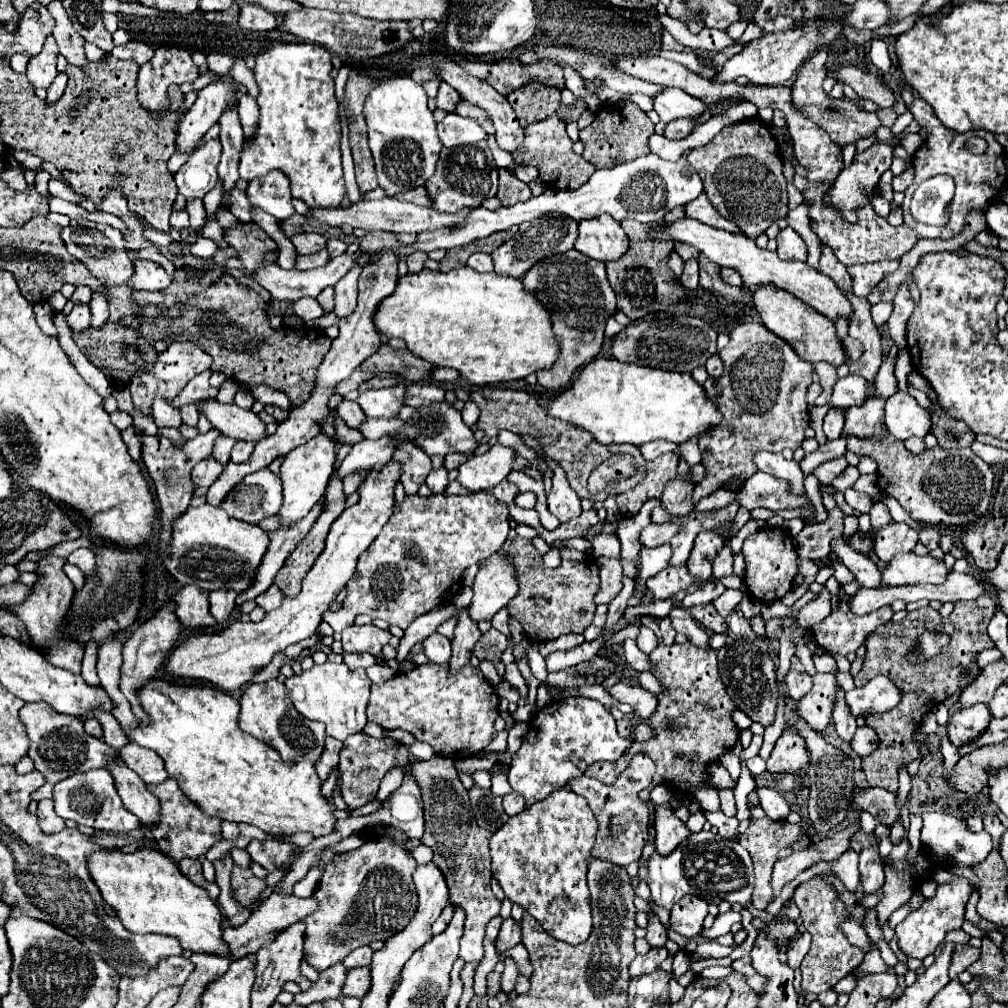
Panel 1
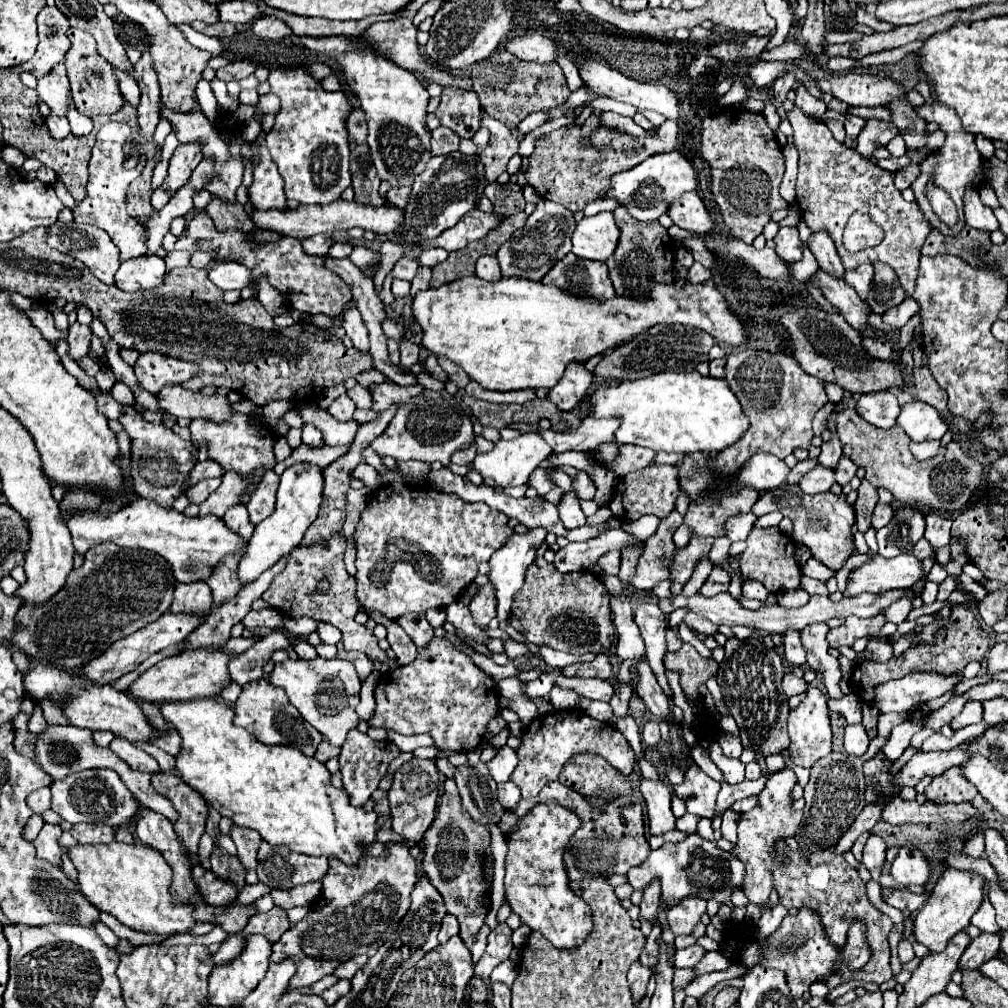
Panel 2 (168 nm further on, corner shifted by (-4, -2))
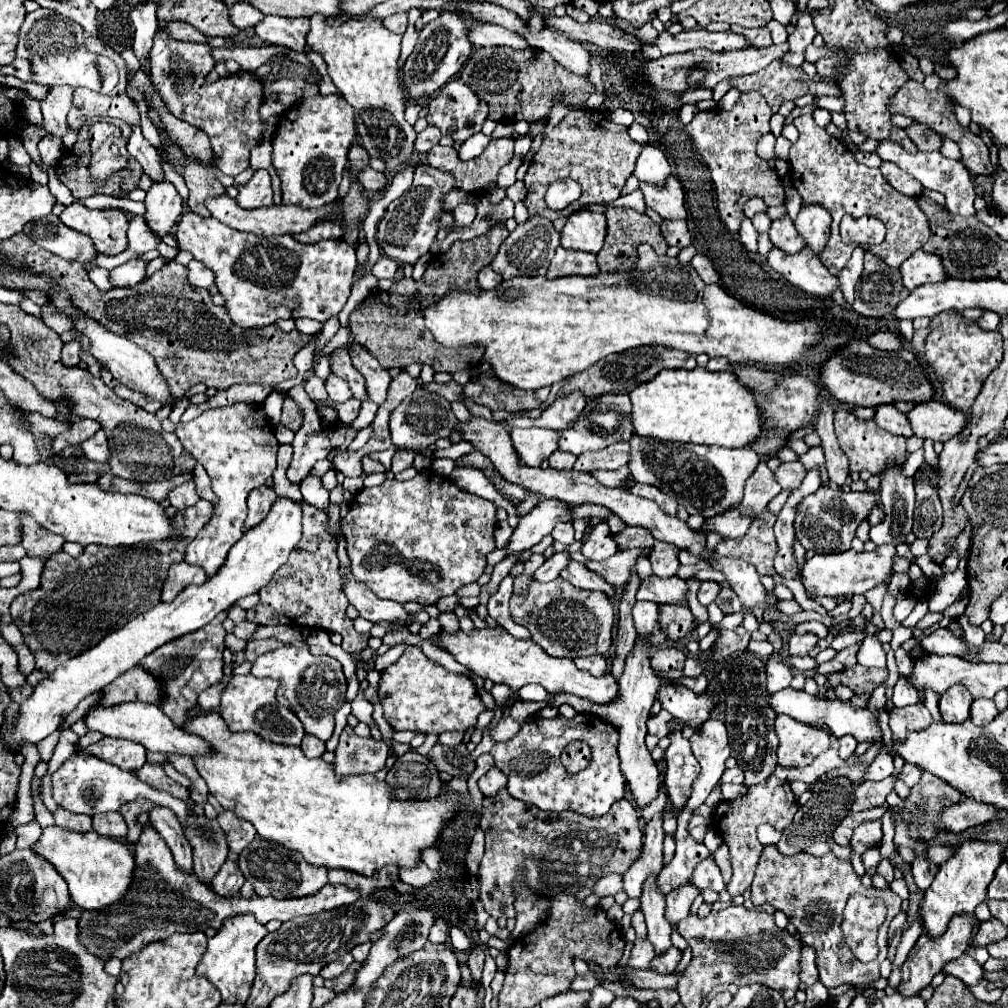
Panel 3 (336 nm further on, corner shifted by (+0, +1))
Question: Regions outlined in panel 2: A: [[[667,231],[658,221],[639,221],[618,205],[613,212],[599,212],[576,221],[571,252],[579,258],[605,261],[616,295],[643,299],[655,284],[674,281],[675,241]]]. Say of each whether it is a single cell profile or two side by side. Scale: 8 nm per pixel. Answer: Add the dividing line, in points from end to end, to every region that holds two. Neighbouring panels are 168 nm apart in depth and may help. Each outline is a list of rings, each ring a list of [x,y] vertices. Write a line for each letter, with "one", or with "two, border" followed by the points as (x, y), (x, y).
A: two, border (612, 212), (614, 222), (619, 231), (618, 242), (612, 254), (604, 260)

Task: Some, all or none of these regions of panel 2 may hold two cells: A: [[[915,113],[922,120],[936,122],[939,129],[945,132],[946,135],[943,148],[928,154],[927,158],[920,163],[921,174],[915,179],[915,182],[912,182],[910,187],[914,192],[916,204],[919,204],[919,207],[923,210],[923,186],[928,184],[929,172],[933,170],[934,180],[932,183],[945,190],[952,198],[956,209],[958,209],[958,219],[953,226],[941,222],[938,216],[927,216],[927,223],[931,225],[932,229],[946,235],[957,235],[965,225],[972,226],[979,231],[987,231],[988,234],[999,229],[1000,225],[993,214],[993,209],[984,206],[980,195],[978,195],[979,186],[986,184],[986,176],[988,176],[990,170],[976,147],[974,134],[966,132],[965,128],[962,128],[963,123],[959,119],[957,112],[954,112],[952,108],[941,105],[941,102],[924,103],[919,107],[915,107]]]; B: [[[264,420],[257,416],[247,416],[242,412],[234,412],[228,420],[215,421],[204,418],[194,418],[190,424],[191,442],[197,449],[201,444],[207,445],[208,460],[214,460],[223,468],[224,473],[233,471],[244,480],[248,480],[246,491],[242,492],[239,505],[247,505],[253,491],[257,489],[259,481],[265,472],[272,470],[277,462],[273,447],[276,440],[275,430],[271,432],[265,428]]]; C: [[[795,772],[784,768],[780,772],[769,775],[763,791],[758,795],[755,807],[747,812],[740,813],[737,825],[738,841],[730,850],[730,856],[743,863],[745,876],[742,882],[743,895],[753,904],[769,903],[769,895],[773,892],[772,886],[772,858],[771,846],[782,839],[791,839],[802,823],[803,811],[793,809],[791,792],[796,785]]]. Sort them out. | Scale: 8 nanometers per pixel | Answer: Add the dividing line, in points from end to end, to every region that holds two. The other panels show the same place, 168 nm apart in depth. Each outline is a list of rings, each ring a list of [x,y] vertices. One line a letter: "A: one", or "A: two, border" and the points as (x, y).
A: two, border (978, 186), (969, 185), (963, 195), (962, 214), (966, 224)
B: one
C: one

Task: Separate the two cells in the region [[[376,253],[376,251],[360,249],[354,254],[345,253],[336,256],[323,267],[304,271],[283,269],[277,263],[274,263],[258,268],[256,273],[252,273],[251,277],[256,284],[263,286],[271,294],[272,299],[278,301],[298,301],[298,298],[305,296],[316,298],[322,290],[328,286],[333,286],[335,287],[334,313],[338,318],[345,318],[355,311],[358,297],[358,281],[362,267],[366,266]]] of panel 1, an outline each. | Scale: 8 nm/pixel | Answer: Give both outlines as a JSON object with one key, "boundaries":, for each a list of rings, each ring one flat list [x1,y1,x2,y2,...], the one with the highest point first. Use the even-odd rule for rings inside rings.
{"boundaries":[[[365,249,357,250,354,254,341,254,328,261,328,264,323,267,315,269,308,269,300,271,297,269,283,269,280,268,277,263,269,264,264,267,260,267,256,270,256,273,252,273,251,277,259,286,263,286,264,289,271,294,272,299,281,301,298,301,301,297,316,298,322,290,328,286,335,287,335,284,339,282,339,279,345,275,349,269,353,266,361,265,366,266,370,259,376,255,376,251,369,251]],[[361,265,353,266,335,284,334,313,338,318,345,318,355,311,361,272]]]}

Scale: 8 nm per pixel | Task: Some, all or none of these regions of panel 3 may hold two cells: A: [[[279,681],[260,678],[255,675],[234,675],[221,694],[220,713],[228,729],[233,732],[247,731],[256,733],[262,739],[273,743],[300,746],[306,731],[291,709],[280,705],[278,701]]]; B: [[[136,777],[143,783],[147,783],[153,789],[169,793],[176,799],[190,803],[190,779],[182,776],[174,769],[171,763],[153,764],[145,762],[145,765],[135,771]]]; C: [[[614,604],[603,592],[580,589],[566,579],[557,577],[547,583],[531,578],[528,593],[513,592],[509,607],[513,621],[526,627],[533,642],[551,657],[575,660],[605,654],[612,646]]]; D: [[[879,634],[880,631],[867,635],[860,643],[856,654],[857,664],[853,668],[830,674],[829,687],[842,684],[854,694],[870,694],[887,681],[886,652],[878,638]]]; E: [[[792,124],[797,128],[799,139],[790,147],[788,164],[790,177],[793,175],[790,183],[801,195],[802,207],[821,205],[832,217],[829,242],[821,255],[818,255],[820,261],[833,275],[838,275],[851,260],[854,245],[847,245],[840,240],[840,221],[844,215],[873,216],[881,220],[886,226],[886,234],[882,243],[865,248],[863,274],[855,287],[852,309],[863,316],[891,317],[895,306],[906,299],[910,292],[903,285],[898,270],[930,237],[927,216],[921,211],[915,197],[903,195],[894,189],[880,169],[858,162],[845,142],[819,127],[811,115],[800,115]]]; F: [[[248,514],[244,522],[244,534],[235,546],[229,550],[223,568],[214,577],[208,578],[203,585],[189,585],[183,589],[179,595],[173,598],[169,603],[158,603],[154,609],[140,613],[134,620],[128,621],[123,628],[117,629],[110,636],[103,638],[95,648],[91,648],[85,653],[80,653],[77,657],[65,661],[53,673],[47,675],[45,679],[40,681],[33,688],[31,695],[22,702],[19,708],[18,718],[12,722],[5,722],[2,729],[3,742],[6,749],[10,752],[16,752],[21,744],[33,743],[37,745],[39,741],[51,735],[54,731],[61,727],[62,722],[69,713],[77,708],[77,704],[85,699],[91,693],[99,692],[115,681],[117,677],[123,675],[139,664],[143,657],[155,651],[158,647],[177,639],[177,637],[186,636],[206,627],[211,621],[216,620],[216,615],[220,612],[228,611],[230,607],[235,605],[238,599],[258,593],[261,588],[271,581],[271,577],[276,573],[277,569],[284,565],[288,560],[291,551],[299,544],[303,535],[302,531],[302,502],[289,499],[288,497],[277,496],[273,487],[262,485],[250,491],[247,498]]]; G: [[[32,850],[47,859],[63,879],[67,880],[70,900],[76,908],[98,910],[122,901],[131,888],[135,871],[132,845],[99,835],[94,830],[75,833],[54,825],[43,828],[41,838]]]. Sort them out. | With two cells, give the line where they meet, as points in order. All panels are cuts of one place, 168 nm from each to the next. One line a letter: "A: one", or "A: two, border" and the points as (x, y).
A: one
B: two, border (162, 764), (161, 768), (168, 776), (182, 783), (188, 789)
C: one
D: two, border (857, 664), (871, 667), (885, 668)
E: two, border (866, 248), (882, 260), (897, 270)
F: two, border (277, 496), (266, 515), (259, 522), (244, 530)
G: one

